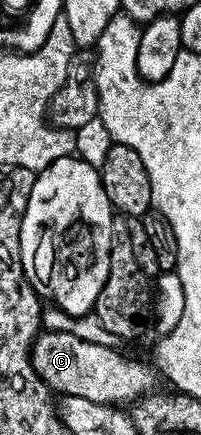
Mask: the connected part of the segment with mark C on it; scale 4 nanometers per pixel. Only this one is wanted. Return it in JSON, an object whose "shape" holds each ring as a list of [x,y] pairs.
{"shape":[[[42,331],[30,346],[30,362],[36,375],[40,375],[42,382],[55,394],[122,407],[126,405],[125,401],[134,403],[153,394],[154,384],[160,377],[149,364],[132,361],[120,353],[117,348],[88,343],[74,334]]]}

